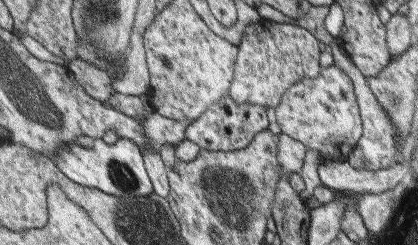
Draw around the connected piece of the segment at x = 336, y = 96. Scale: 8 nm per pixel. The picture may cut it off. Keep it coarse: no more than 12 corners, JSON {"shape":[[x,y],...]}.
{"shape":[[335,65],[286,89],[271,111],[325,160],[357,151],[363,122]]}

